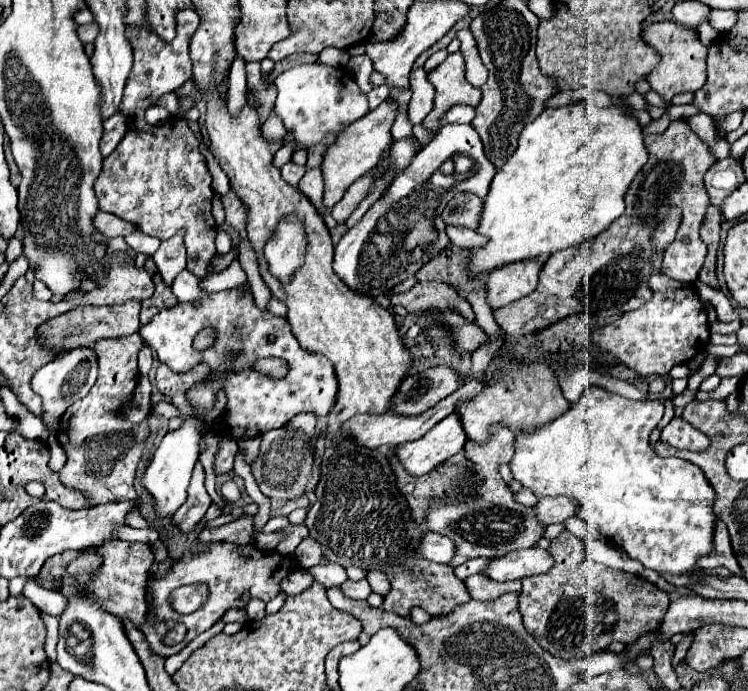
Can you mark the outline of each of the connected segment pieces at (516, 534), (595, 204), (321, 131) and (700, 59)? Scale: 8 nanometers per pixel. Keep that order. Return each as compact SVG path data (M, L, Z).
M495 425L493 439L487 445L477 445L475 441L467 441L465 455L473 463L473 471L483 481L477 491L479 497L469 499L469 501L459 501L459 503L439 501L427 513L427 529L447 535L457 545L455 557L449 563L451 567L457 567L473 557L497 559L511 551L535 547L547 529L543 527L543 523L539 523L539 519L535 519L535 515L531 515L531 507L525 507L515 501L515 493L509 489L509 485L503 481L499 473L499 465L509 463L511 455L515 453L513 437L515 435L507 427Z
M583 99L559 109L545 109L533 123L525 125L519 135L517 151L497 171L489 195L485 197L485 211L477 231L489 237L489 243L471 251L473 257L469 271L473 275L521 259L547 259L555 251L593 239L623 215L627 187L643 169L643 163L647 163L643 127L637 117L627 113L627 109L629 105L621 99L603 109L599 109L593 99Z
M319 61L311 65L297 65L283 71L273 83L277 87L275 115L283 121L293 141L307 153L311 147L323 143L327 135L337 137L347 125L369 113L367 95L343 67L329 67Z
M657 21L643 31L643 39L661 53L661 61L651 71L651 75L647 75L647 81L651 89L655 89L667 103L673 95L695 92L703 87L707 47L699 41L695 29L685 29L673 21Z

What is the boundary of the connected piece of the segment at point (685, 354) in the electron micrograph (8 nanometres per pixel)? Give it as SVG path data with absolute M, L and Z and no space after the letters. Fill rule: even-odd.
M673 209L665 217L665 221L657 225L657 231L653 234L653 277L648 279L649 288L653 289L653 299L643 307L629 311L615 323L591 333L593 347L597 347L601 353L611 355L641 377L667 375L673 365L695 359L709 343L709 319L695 287L691 283L679 283L659 273L663 251L673 242L679 221L681 213Z

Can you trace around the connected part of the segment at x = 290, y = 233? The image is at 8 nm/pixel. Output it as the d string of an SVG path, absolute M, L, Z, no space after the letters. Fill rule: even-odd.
M287 213L277 221L273 235L267 239L263 257L269 267L269 273L277 281L289 283L295 271L303 265L305 251L307 251L305 227L295 213Z

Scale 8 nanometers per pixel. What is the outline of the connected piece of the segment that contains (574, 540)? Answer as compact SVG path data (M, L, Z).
M563 531L551 541L555 567L543 575L523 577L519 609L525 629L555 657L579 659L589 651L607 649L609 643L633 643L643 631L653 631L667 613L667 593L653 583L621 569L601 565L587 557L579 537Z

